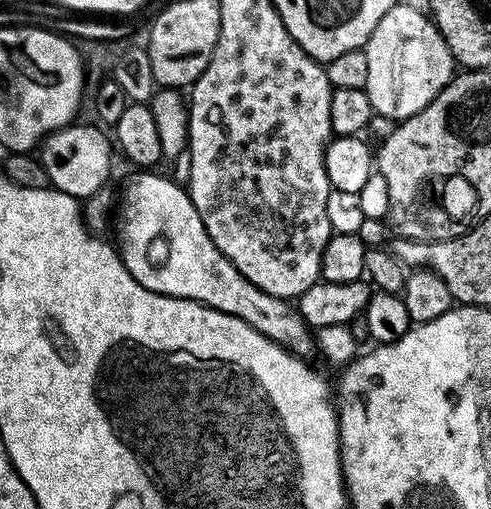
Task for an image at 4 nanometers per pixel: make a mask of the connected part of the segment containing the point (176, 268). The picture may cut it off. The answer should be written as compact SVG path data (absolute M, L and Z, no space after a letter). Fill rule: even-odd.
M145 170L125 188L125 197L119 200L119 220L121 225L117 228L117 236L121 239L119 251L121 260L127 266L129 273L139 281L147 290L158 292L164 296L178 296L184 300L195 300L205 304L208 308L219 310L223 314L231 314L250 324L255 330L276 344L282 344L290 352L298 356L308 357L308 352L315 348L315 336L308 324L305 323L300 312L288 300L280 300L247 282L239 270L225 257L211 242L207 234L207 226L203 226L203 218L199 218L199 210L191 202L188 191L181 188L173 180L165 176L156 176L153 170Z

